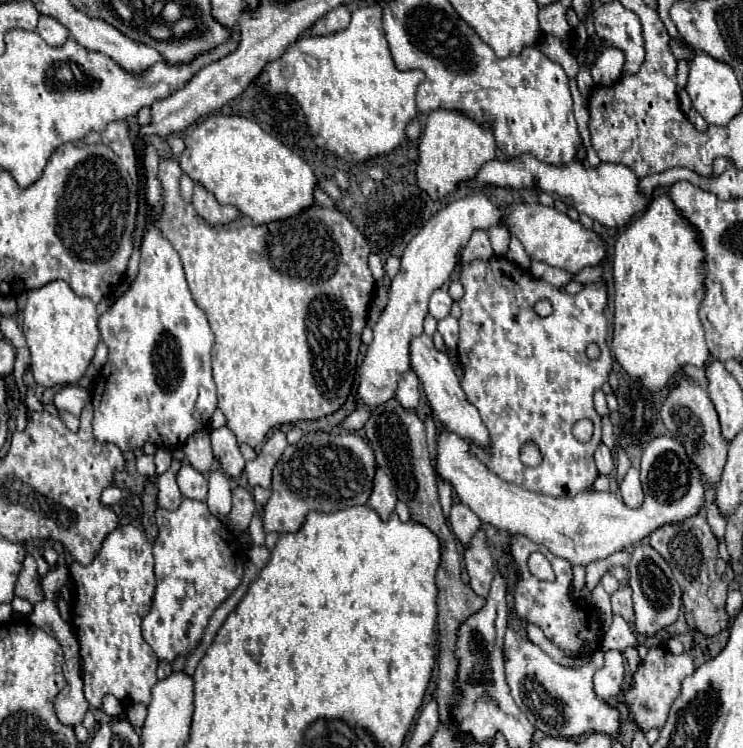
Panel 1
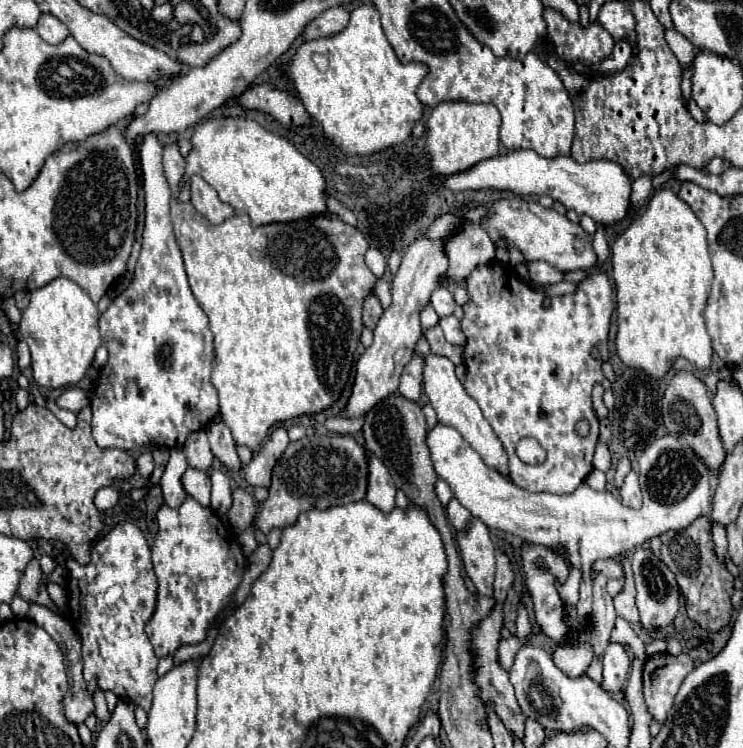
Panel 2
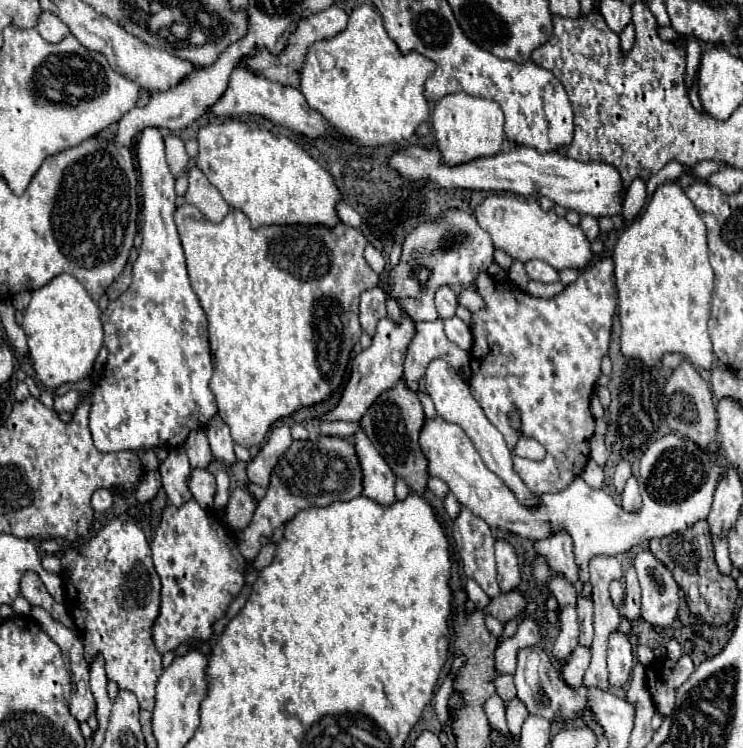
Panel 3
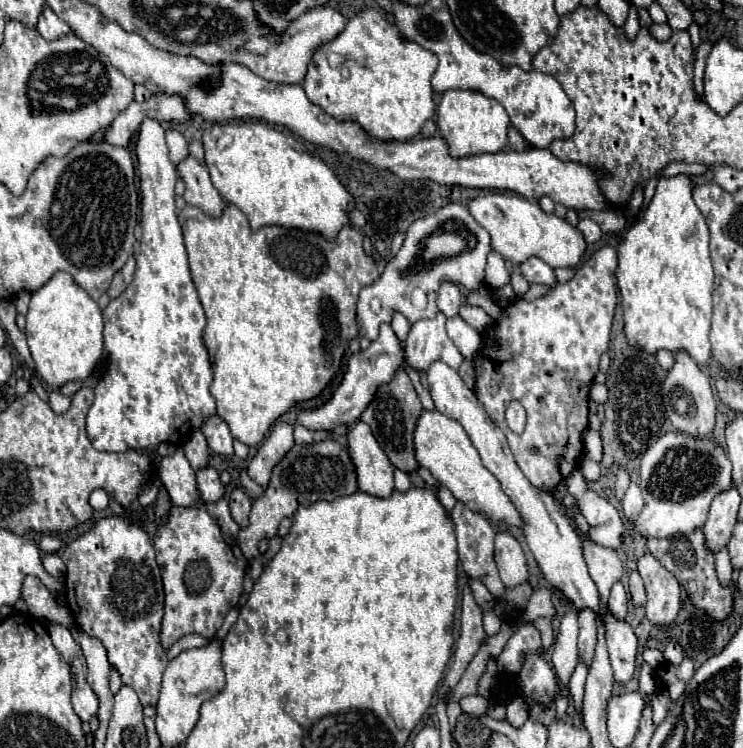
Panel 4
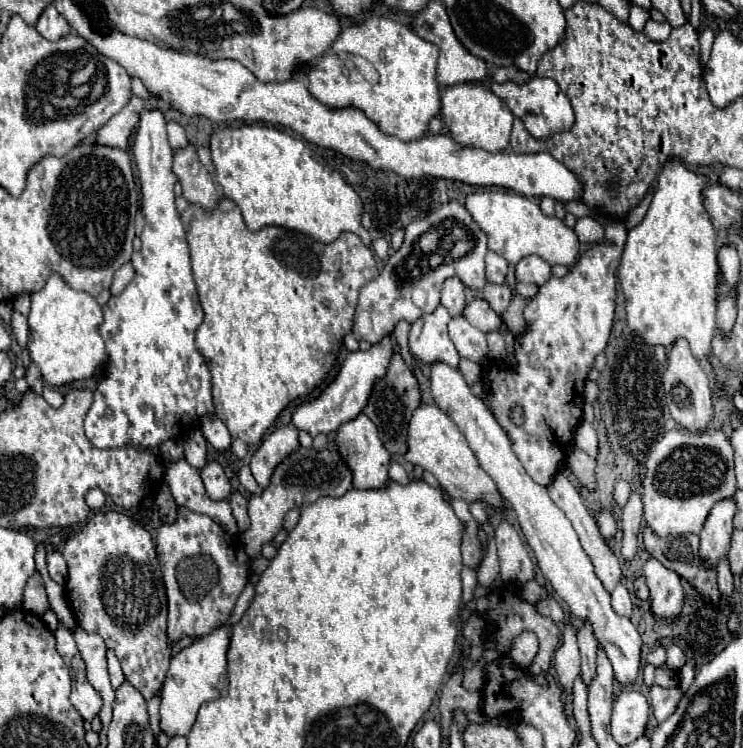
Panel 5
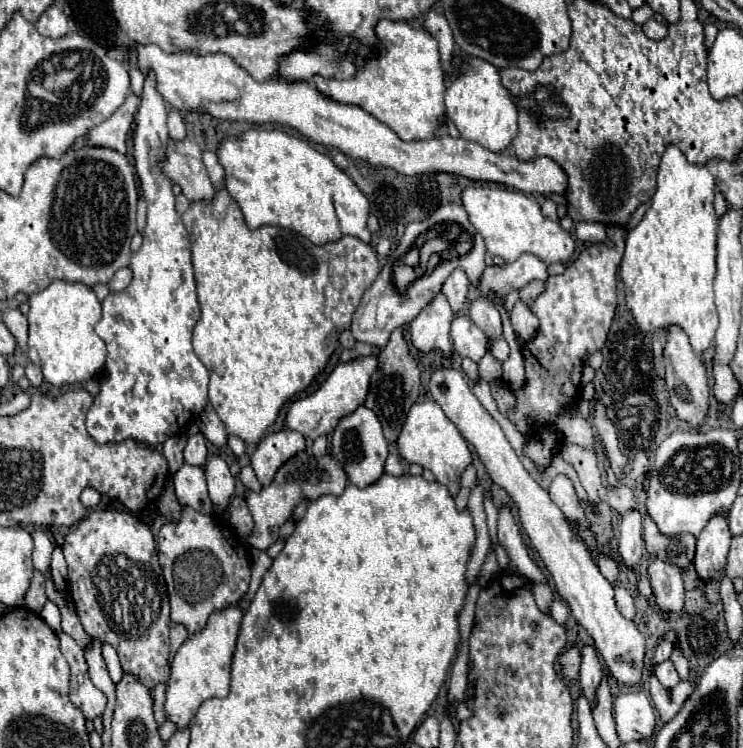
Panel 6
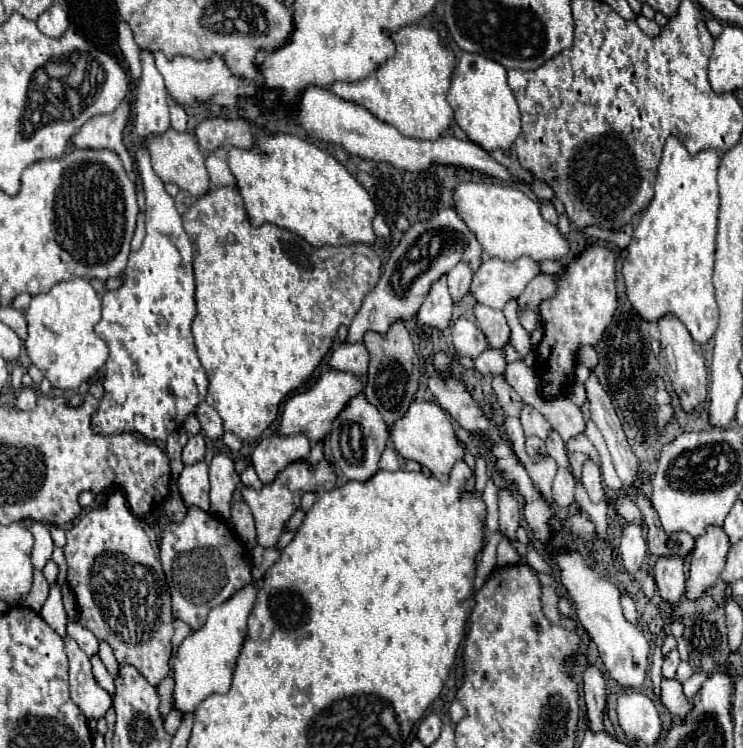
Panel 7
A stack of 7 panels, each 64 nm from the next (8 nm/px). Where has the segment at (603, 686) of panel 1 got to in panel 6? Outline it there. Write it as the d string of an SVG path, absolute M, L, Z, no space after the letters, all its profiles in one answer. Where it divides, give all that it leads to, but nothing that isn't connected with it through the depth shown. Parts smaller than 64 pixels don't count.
M438 368L434 370L428 388L432 398L444 410L444 414L458 426L462 436L474 446L478 458L486 466L490 480L498 484L502 490L506 490L506 494L514 500L524 534L530 538L532 548L540 554L544 568L552 576L562 600L570 606L576 622L584 626L588 634L594 638L594 644L600 656L604 658L606 666L610 668L610 674L620 684L628 684L628 686L638 684L644 668L642 662L644 648L646 648L644 636L636 630L636 624L632 620L626 620L616 610L614 586L600 574L596 562L592 560L586 546L578 540L576 532L572 530L570 522L564 518L562 510L550 500L548 492L522 466L514 448L508 444L500 424L486 412L486 408L472 394L462 372L454 368Z

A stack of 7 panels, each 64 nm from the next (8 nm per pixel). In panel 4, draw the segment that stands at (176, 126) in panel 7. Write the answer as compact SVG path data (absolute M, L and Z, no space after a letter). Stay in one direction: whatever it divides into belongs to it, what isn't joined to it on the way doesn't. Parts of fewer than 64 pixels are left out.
M168 130L166 132L166 144L168 144L168 150L170 150L170 160L174 166L178 166L184 158L189 154L188 144L184 140L184 136L176 130Z

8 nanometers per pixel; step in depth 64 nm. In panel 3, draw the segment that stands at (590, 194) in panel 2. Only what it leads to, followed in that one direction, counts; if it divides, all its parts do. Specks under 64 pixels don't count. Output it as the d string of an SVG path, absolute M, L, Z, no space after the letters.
M408 146L398 150L392 160L390 166L394 170L398 170L402 176L406 178L430 178L434 182L438 182L442 188L446 190L454 190L454 188L464 188L464 190L496 190L496 192L514 192L520 196L546 196L550 200L554 200L556 204L564 206L566 210L576 210L580 216L590 214L594 218L602 218L602 216L616 216L622 212L622 204L624 204L624 182L620 178L620 172L606 162L576 162L572 158L560 156L558 152L548 152L548 154L540 154L536 148L524 148L524 146L516 146L510 152L500 152L496 156L488 156L488 158L478 158L472 160L468 164L460 164L460 166L444 166L440 164L440 154L436 148L420 148L420 146Z

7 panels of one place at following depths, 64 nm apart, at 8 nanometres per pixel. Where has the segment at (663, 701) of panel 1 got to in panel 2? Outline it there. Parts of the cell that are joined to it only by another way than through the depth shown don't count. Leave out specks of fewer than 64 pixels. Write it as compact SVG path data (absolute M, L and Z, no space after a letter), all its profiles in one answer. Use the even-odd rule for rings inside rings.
M654 654L646 660L642 672L642 696L652 720L664 724L668 710L674 704L676 692L682 680L694 670L694 662L688 654L670 656ZM652 668L652 670L646 670Z

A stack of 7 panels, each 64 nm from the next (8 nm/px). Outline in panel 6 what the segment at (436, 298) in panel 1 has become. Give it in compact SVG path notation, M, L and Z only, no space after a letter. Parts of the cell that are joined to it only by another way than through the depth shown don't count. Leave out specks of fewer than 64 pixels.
M454 270L446 278L446 282L442 286L442 292L444 292L452 312L454 314L460 312L464 308L464 304L466 304L466 292L468 292L468 278L466 278L466 274L462 270Z

